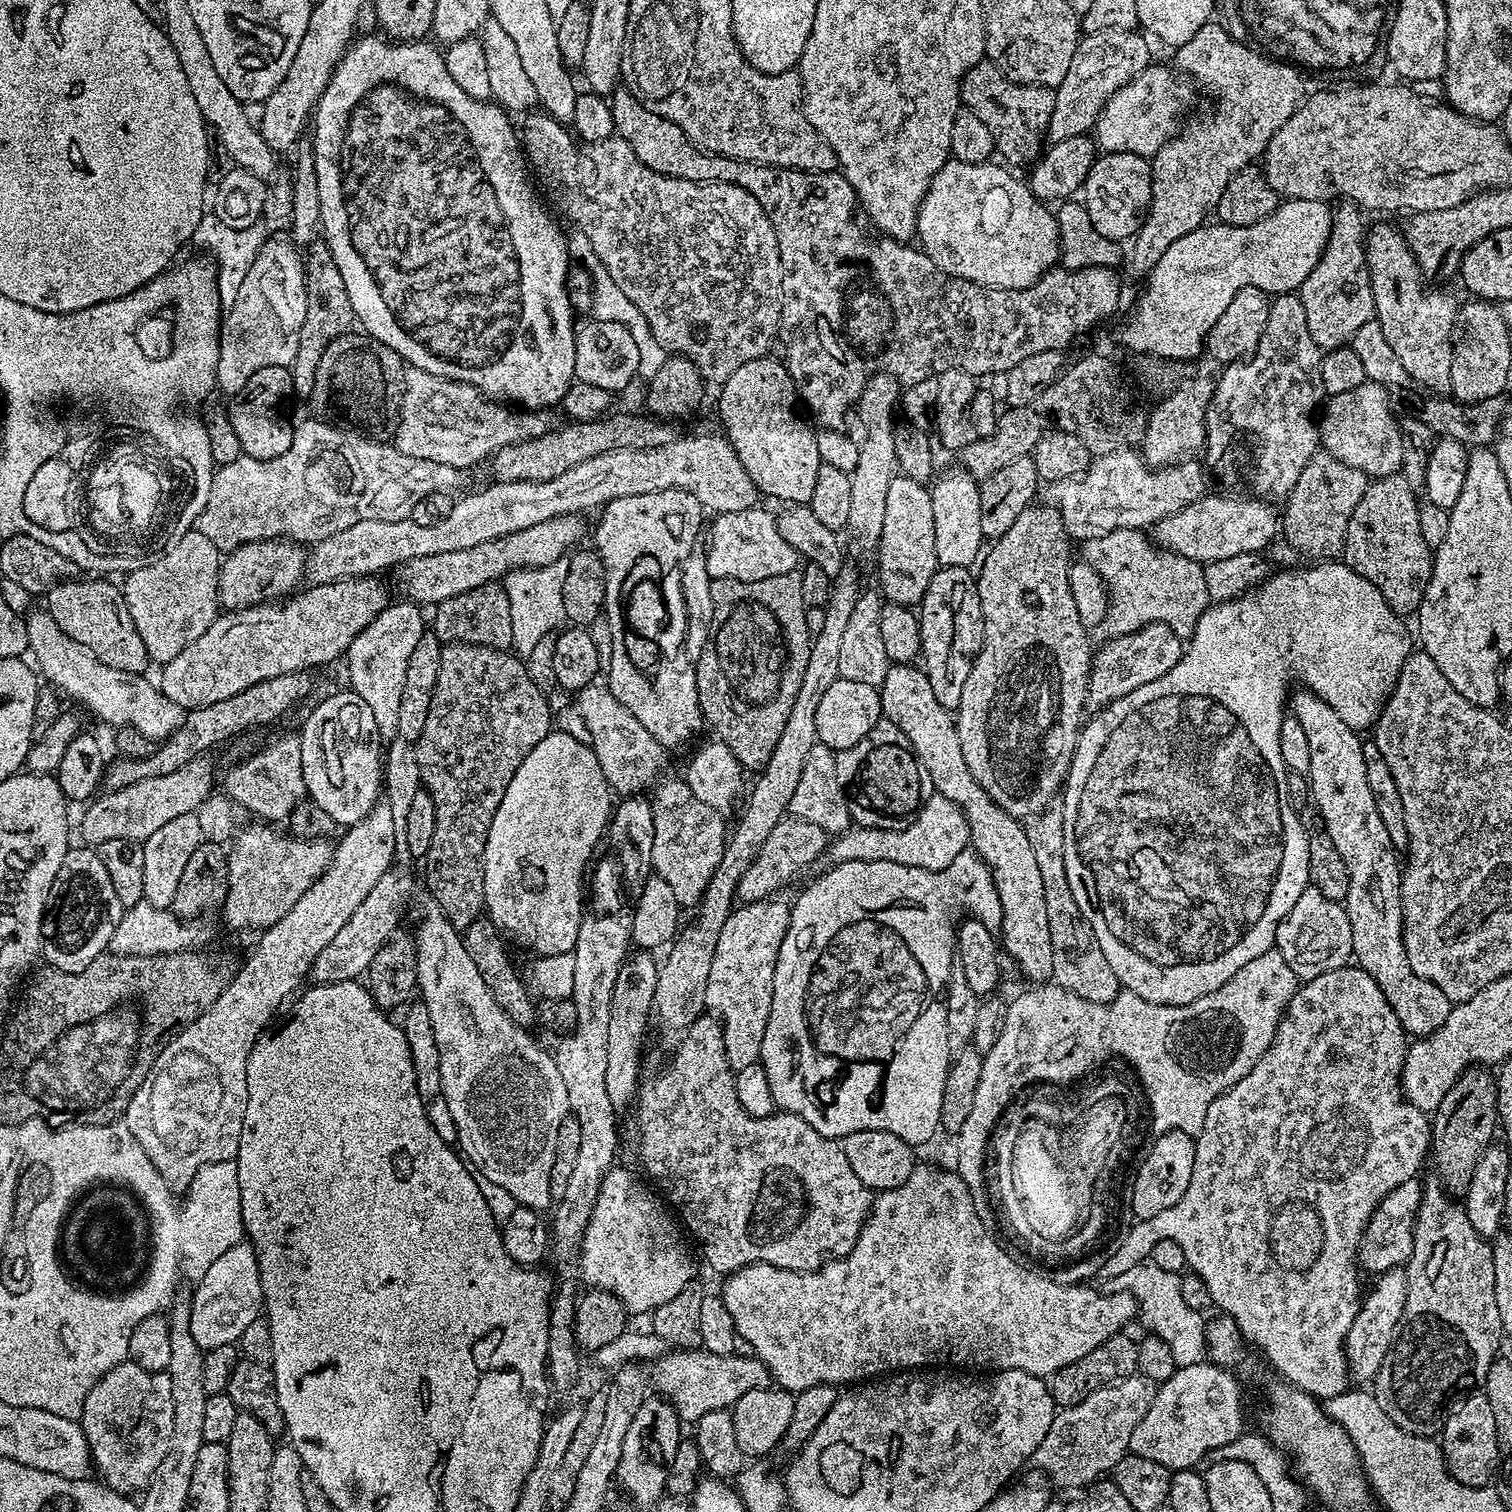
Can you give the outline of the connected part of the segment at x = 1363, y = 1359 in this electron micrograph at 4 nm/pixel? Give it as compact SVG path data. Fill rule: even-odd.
M1397 1266L1389 1272L1379 1273L1375 1277L1376 1285L1372 1293L1365 1295L1360 1302L1360 1309L1346 1334L1344 1356L1348 1359L1348 1371L1351 1379L1375 1381L1378 1370L1382 1366L1382 1358L1390 1350L1393 1340L1396 1339L1396 1329L1400 1326L1402 1310L1406 1306L1407 1271Z

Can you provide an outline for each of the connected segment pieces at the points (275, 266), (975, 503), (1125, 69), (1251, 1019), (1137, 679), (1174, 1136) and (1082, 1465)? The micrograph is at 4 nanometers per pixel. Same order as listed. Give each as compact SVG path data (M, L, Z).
M268 238L258 250L232 308L227 309L220 325L216 388L224 391L225 397L240 393L242 386L265 366L288 368L294 362L302 322L306 322L308 287L304 277L301 249L291 239Z
M959 471L942 477L940 481L937 479L930 488L934 506L936 562L937 565L945 568L950 566L967 568L973 561L979 544L986 540L982 534L982 518L980 517L980 485L968 471Z
M1123 28L1089 32L1081 39L1074 50L1074 58L1070 58L1070 70L1066 70L1066 78L1062 78L1060 85L1054 89L1054 114L1050 114L1046 133L1051 143L1057 144L1066 138L1082 136L1095 129L1100 111L1104 109L1109 98L1122 90L1122 86L1129 84L1153 59L1147 42L1149 43L1139 31Z
M1273 946L1266 954L1262 954L1246 966L1238 974L1234 974L1236 984L1230 982L1230 988L1236 998L1236 1028L1242 1034L1240 1042L1246 1044L1250 1050L1260 1050L1266 1054L1266 1050L1274 1042L1276 1031L1280 1025L1280 1019L1284 1017L1284 1011L1288 1009L1288 1003L1292 995L1296 993L1298 978L1290 966L1286 966L1286 958Z
M1153 622L1136 632L1128 632L1101 643L1095 649L1092 669L1088 675L1087 707L1102 710L1118 698L1130 694L1130 690L1138 690L1138 686L1146 686L1146 682L1162 678L1162 674L1178 666L1178 662L1184 656L1185 647L1185 641L1178 633L1161 622Z
M1181 1128L1162 1134L1162 1138L1151 1141L1143 1153L1144 1161L1140 1164L1140 1173L1132 1184L1130 1195L1133 1198L1136 1220L1154 1218L1154 1214L1162 1214L1162 1210L1170 1210L1182 1194L1186 1194L1186 1186L1190 1186L1190 1174L1194 1174L1194 1154L1196 1141Z
M1128 1376L1099 1388L1072 1407L1059 1409L1046 1437L1035 1451L1033 1465L1049 1472L1058 1485L1066 1488L1083 1489L1095 1483L1113 1471L1117 1462L1127 1455L1130 1437L1146 1416L1150 1403L1156 1397L1157 1387L1157 1381L1145 1376Z

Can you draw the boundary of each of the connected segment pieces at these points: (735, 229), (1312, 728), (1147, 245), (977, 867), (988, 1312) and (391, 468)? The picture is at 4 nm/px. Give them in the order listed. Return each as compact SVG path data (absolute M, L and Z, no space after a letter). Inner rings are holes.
M536 111L523 117L525 120L524 132L522 128L522 147L538 184L538 179L540 179L539 187L542 192L542 187L544 187L543 195L545 197L548 195L552 199L551 207L557 213L560 211L566 219L573 220L580 227L577 228L579 235L588 239L588 244L600 259L600 265L606 270L606 274L610 274L610 278L614 278L618 290L622 290L622 294L626 294L626 298L630 298L630 302L634 302L634 306L638 306L638 310L642 310L642 318L646 318L654 338L658 338L662 347L669 353L685 356L690 362L696 364L703 379L708 382L711 380L723 382L726 378L730 378L730 374L734 374L734 370L738 370L738 366L751 360L767 357L770 342L777 339L780 331L782 262L771 215L766 210L762 210L758 198L754 198L754 194L742 190L737 184L697 182L683 180L677 176L658 174L654 170L650 170L650 166L642 163L638 154L634 154L634 150L630 150L630 146L626 146L626 142L615 134L609 136L607 140L599 140L593 144L578 143L577 137L565 125L560 124L553 116L549 116L543 111Z
M1311 690L1293 691L1290 696L1290 712L1302 722L1306 729L1306 738L1310 745L1310 796L1314 808L1320 811L1324 819L1323 831L1334 838L1334 846L1338 846L1338 854L1342 854L1342 862L1346 862L1346 870L1350 870L1350 890L1346 907L1350 918L1350 934L1352 935L1352 955L1355 963L1378 982L1386 1002L1394 1010L1398 1022L1409 1037L1429 1036L1446 1018L1450 1018L1452 1001L1434 986L1434 982L1426 982L1410 966L1410 958L1406 958L1404 945L1404 919L1402 918L1402 898L1400 897L1400 878L1402 875L1401 861L1396 861L1398 849L1390 842L1390 834L1386 834L1386 826L1382 826L1382 818L1378 818L1378 809L1374 807L1374 797L1370 794L1370 785L1366 783L1366 762L1364 761L1364 744L1361 737L1322 698L1318 698Z
M1216 23L1204 24L1198 34L1190 38L1190 42L1186 42L1174 52L1175 67L1197 85L1205 84L1216 95L1216 104L1220 109L1205 120L1189 119L1180 131L1151 157L1152 203L1139 232L1134 237L1132 253L1129 256L1127 253L1126 256L1129 270L1140 278L1147 277L1158 258L1162 258L1162 254L1170 246L1170 242L1178 242L1182 234L1190 234L1190 230L1201 227L1209 219L1208 215L1213 215L1217 202L1222 198L1222 190L1226 190L1230 178L1234 178L1234 174L1263 157L1270 138L1284 125L1284 117L1292 112L1293 104L1296 104L1297 97L1300 97L1300 80L1297 80L1291 68L1277 67L1259 60L1255 47L1247 48L1242 41L1235 40L1222 25Z
M965 850L950 862L943 874L930 874L914 866L898 866L898 862L842 862L831 865L829 872L812 880L800 892L796 901L791 901L790 926L782 946L778 950L778 962L774 966L774 986L770 1002L770 1018L766 1022L766 1034L762 1034L762 1046L758 1063L766 1070L770 1082L773 1105L781 1112L793 1112L801 1116L818 1134L829 1138L843 1138L858 1130L882 1130L898 1134L902 1142L913 1146L932 1140L941 1131L942 1094L946 1086L946 1074L950 1063L950 1053L946 1042L946 981L952 972L954 949L956 946L955 924L963 908L975 904L989 904L987 919L999 922L1002 906L998 902L998 892L994 886L990 870L975 851Z
M913 1167L910 1178L902 1182L902 1186L891 1188L885 1192L876 1192L872 1209L864 1220L862 1230L858 1234L855 1246L844 1256L829 1259L820 1265L815 1272L795 1272L769 1264L748 1264L737 1272L731 1273L724 1284L722 1299L730 1318L734 1318L736 1335L753 1347L753 1355L758 1357L770 1370L773 1381L784 1391L790 1393L806 1390L806 1386L819 1384L835 1384L848 1386L853 1382L864 1382L869 1378L880 1378L893 1370L920 1370L925 1366L959 1366L964 1370L999 1370L1017 1368L1026 1374L1034 1374L1047 1378L1062 1370L1062 1366L1070 1366L1070 1362L1078 1362L1080 1350L1074 1350L1072 1340L1078 1340L1078 1324L1082 1322L1098 1322L1097 1289L1083 1283L1059 1284L1039 1272L1027 1272L1002 1245L996 1244L994 1237L988 1233L989 1225L978 1218L978 1210L974 1210L974 1198L962 1182L955 1170L948 1172L944 1168Z
M324 418L304 420L292 430L290 450L278 458L259 460L241 454L234 462L219 465L210 482L210 498L198 521L198 530L214 542L222 554L258 540L287 538L305 546L338 534L363 520L406 520L411 511L432 492L456 494L464 484L465 473L454 466L442 466L426 458L410 458L391 443L379 444L364 434L345 430Z

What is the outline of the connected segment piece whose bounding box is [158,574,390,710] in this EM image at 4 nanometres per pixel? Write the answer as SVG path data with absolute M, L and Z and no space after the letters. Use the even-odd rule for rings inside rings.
M371 574L350 576L347 580L334 580L331 584L313 583L312 588L305 587L279 602L251 604L217 615L202 638L190 642L182 654L170 658L170 662L159 669L159 690L170 702L191 710L210 706L210 702L222 702L222 698L234 698L234 694L246 690L246 686L266 682L266 678L278 678L278 674L316 670L319 664L334 663L339 656L341 659L347 653L350 642L354 642L357 634L370 626L379 612L388 607L388 592L376 580L379 579Z

